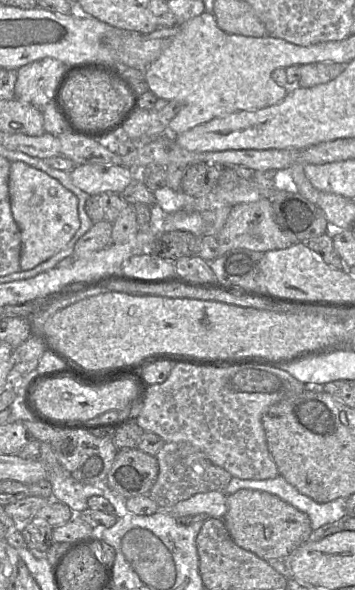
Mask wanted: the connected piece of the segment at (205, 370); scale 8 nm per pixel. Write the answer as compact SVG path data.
M177 364L173 366L165 382L149 385L144 405L135 421L143 432L155 433L164 442L186 442L193 445L213 464L228 471L232 477L250 480L272 479L280 473L268 449L262 417L271 406L306 388L306 384L287 371L261 364L228 368Z

